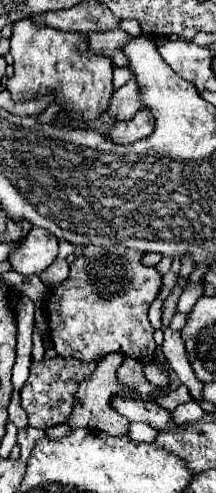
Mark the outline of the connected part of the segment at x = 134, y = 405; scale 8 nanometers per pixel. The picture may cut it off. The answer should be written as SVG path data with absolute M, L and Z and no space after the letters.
M114 396L112 402L116 412L120 412L122 416L126 416L130 422L144 422L152 428L156 428L158 432L178 432L182 430L182 426L188 424L174 424L170 418L170 412L162 406L158 406L156 402L144 402L144 400L126 400L122 396Z

